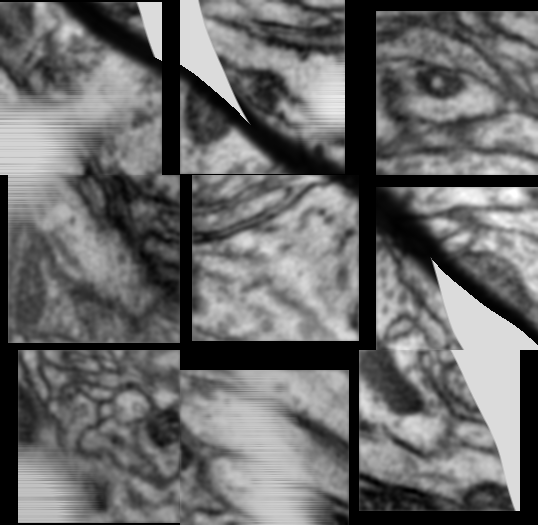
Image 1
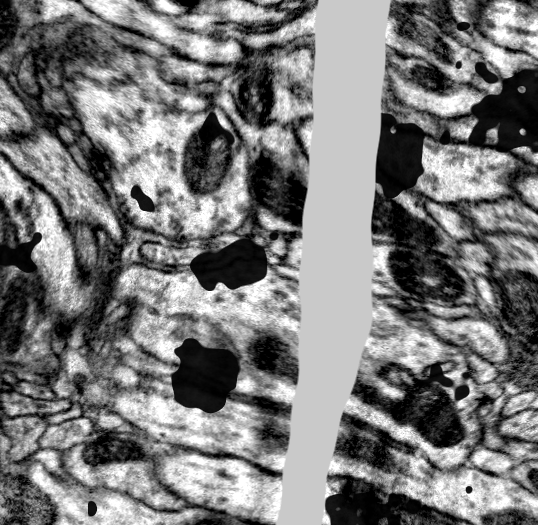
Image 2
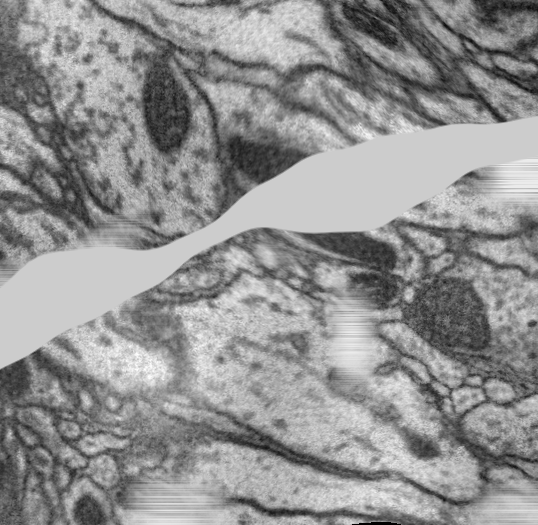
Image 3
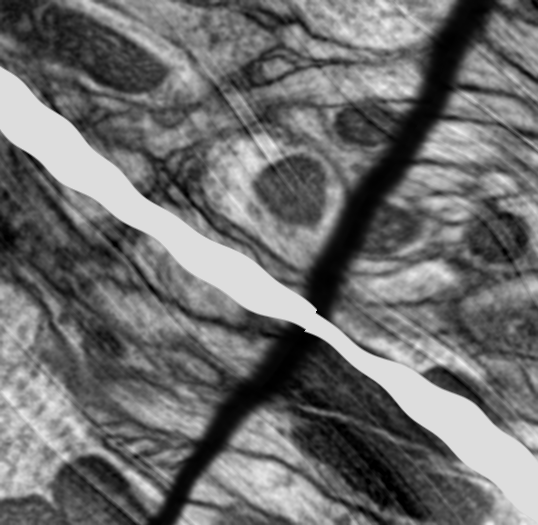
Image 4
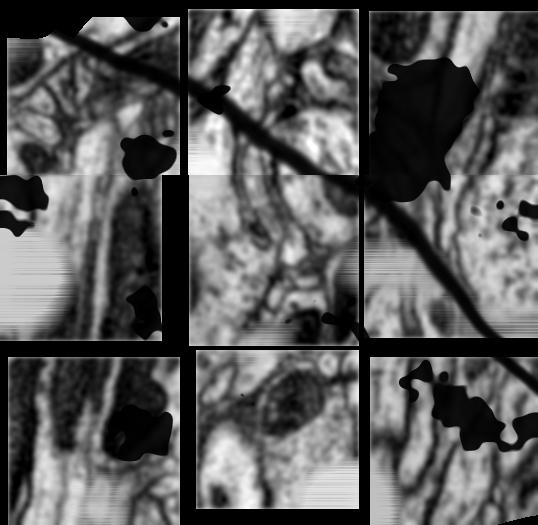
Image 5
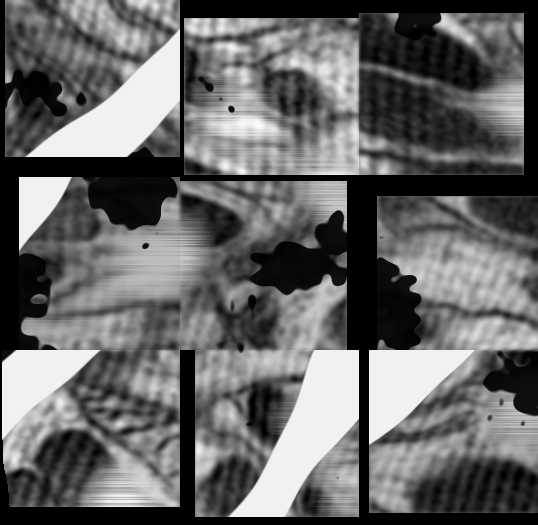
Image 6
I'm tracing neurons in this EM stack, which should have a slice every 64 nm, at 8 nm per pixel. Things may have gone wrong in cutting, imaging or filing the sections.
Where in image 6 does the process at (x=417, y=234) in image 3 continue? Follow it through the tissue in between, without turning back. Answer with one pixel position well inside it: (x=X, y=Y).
(x=231, y=51)

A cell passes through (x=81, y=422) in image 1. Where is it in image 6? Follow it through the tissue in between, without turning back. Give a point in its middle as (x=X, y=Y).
(x=138, y=440)

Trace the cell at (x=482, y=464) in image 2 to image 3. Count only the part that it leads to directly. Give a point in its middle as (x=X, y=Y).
(x=505, y=477)

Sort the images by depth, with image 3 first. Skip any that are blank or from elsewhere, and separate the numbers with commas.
3, 1, 2, 5, 6, 4

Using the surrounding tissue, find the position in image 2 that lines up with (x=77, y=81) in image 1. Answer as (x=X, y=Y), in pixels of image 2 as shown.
(x=69, y=90)

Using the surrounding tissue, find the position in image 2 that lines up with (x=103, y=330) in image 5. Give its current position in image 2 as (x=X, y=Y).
(x=362, y=406)

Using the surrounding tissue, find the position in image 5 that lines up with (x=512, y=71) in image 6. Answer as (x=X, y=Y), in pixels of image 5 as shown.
(x=124, y=471)

